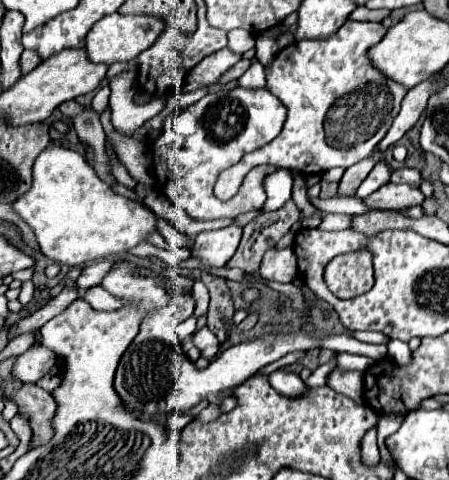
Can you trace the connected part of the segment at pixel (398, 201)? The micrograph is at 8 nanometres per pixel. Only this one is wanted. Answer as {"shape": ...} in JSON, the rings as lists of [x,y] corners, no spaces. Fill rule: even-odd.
{"shape":[[[388,182],[388,184],[380,186],[376,192],[372,192],[370,196],[362,198],[362,202],[372,210],[390,210],[390,208],[402,210],[402,208],[408,208],[408,206],[422,204],[424,196],[414,186]]]}

